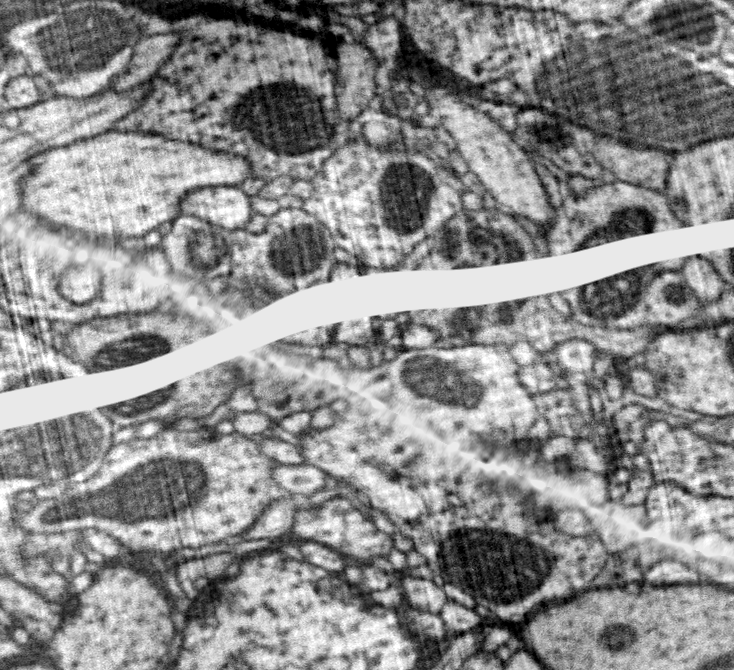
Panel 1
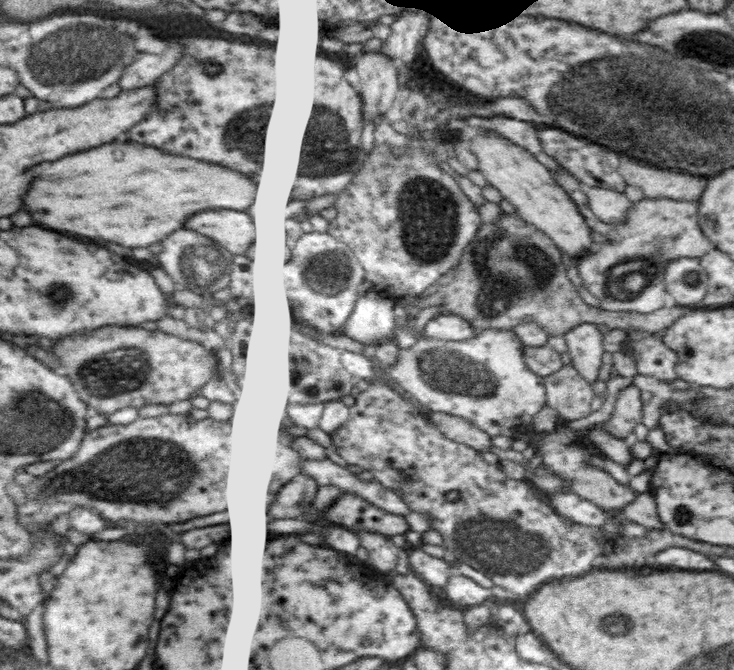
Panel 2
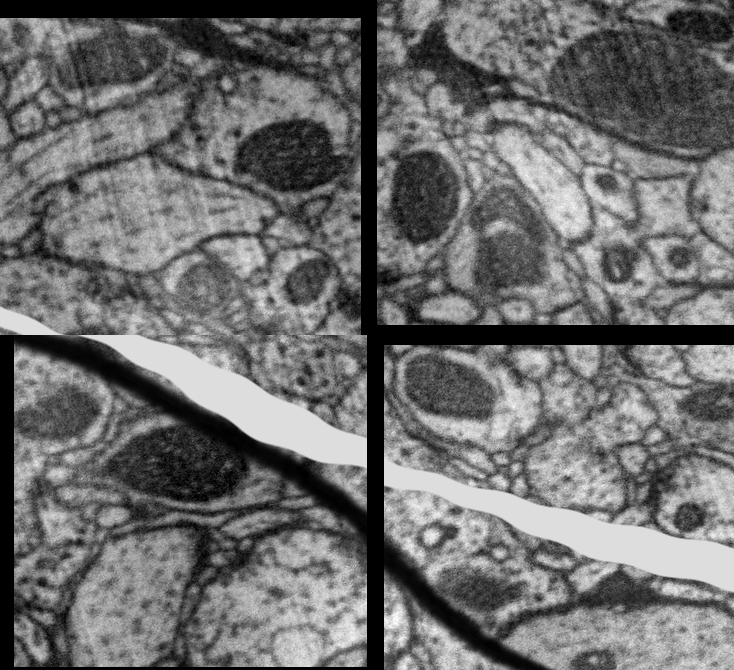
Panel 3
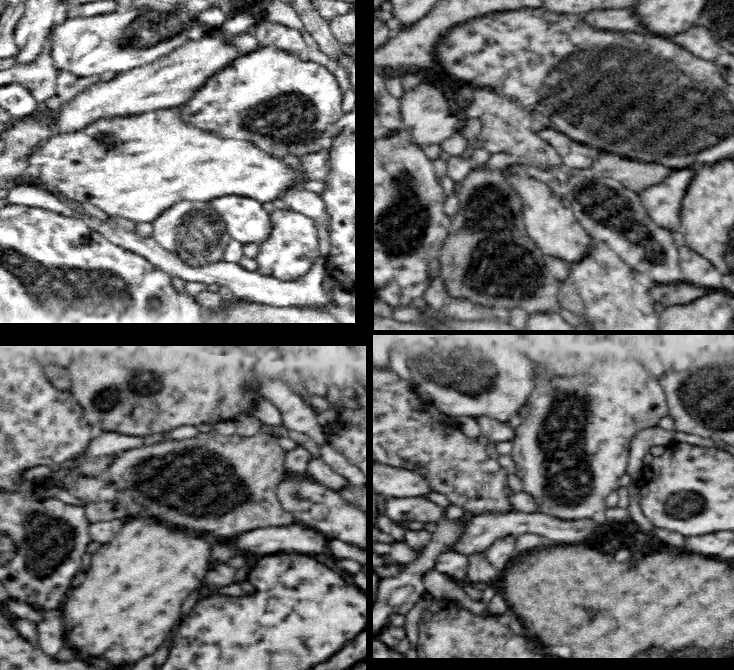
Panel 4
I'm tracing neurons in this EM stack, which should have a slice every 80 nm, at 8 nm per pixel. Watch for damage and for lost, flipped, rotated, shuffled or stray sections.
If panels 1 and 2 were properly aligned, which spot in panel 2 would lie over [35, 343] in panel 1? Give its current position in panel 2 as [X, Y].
[21, 353]

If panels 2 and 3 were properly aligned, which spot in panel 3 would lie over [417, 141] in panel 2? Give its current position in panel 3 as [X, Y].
[423, 119]

